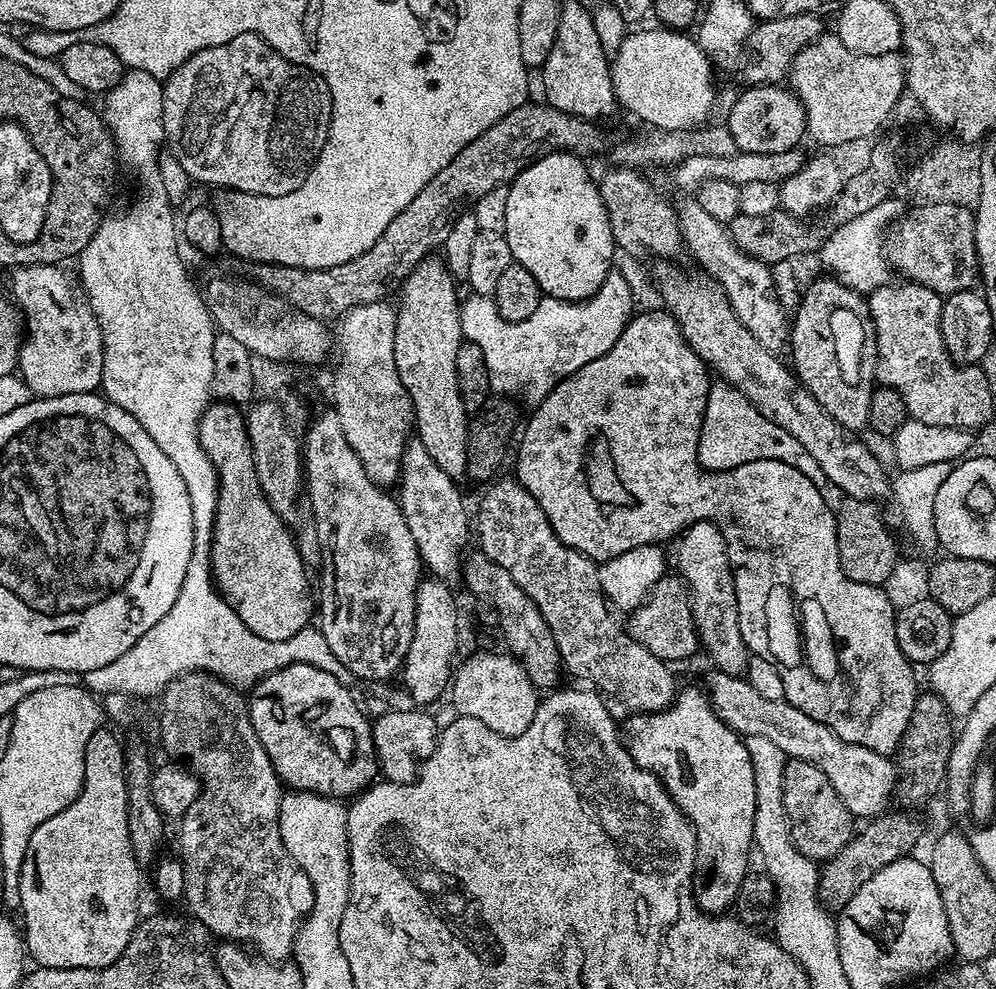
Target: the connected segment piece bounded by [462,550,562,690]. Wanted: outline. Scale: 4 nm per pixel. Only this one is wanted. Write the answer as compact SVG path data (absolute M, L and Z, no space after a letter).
M481 550L469 551L462 560L462 580L468 583L468 588L473 592L473 597L485 596L494 602L500 615L499 631L504 632L504 640L508 643L507 651L518 654L518 659L524 665L530 682L538 690L552 690L561 683L562 663L558 646L555 645L554 635L550 626L538 610L526 591L518 586L510 576L509 571L498 563L492 561Z

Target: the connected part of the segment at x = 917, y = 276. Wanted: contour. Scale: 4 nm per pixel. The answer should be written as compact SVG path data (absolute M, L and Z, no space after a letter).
M921 204L905 211L899 220L893 220L882 236L882 255L889 265L901 272L905 281L921 284L934 290L940 297L947 298L956 292L972 290L977 287L980 263L974 242L976 217L973 209L964 205Z

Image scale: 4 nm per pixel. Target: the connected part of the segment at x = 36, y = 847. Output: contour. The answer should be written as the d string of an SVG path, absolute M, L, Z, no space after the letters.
M101 726L96 729L94 734L90 734L90 742L86 742L86 770L84 771L84 781L82 782L82 790L78 794L78 798L74 798L74 802L70 802L70 806L66 806L66 810L62 810L58 814L54 814L54 818L46 818L46 822L42 822L42 826L38 826L38 830L34 830L34 834L30 834L30 846L26 846L26 858L22 862L22 874L20 875L20 886L18 895L20 895L20 908L24 911L24 920L22 919L22 931L24 933L24 942L27 951L36 959L35 963L42 968L105 968L110 966L113 962L123 954L126 946L130 942L132 932L138 923L138 915L136 911L140 908L140 872L142 872L142 865L134 858L134 850L130 844L130 826L126 826L126 814L128 813L128 787L126 786L126 774L124 773L124 750L125 745L120 744L120 740L111 732L107 726Z

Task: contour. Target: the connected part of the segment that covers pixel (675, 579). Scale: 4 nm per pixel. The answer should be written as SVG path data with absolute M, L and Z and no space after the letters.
M666 574L658 582L654 582L651 592L634 609L627 613L627 632L634 640L640 643L662 661L688 660L697 651L701 651L700 636L696 633L696 623L692 613L692 597L687 584L676 574Z

